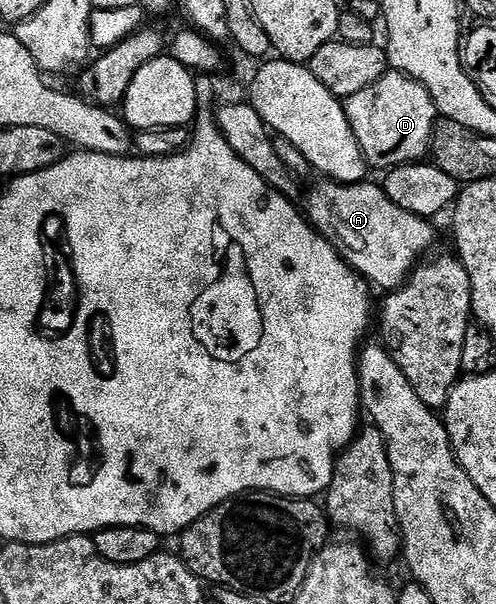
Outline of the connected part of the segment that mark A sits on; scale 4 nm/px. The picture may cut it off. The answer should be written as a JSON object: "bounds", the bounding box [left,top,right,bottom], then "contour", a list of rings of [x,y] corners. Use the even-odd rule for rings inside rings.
{"bounds":[305,180,435,292],"contour":[[[319,180],[307,194],[305,214],[311,225],[334,244],[340,258],[383,292],[398,290],[435,242],[435,230],[424,215],[400,212],[386,189],[374,186],[371,180],[353,184]]]}

